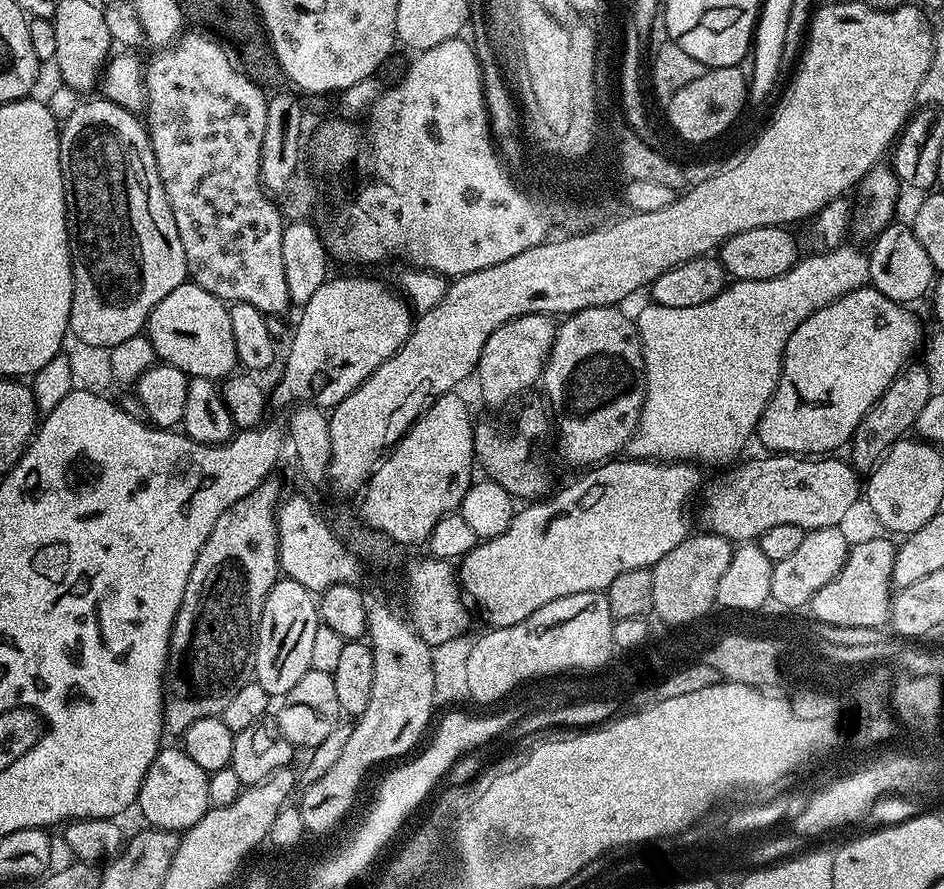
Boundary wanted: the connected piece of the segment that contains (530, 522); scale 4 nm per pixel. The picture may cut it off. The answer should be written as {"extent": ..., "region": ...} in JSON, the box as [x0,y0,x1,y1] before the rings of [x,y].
{"extent":[458,458,701,628],"region":[[[613,458],[595,465],[569,488],[553,491],[547,498],[528,502],[513,515],[500,536],[480,540],[458,564],[463,591],[488,615],[494,628],[514,626],[534,610],[570,594],[604,592],[618,574],[626,570],[652,569],[678,542],[690,535],[688,503],[701,491],[701,469],[692,462],[661,462],[635,458]]]}

